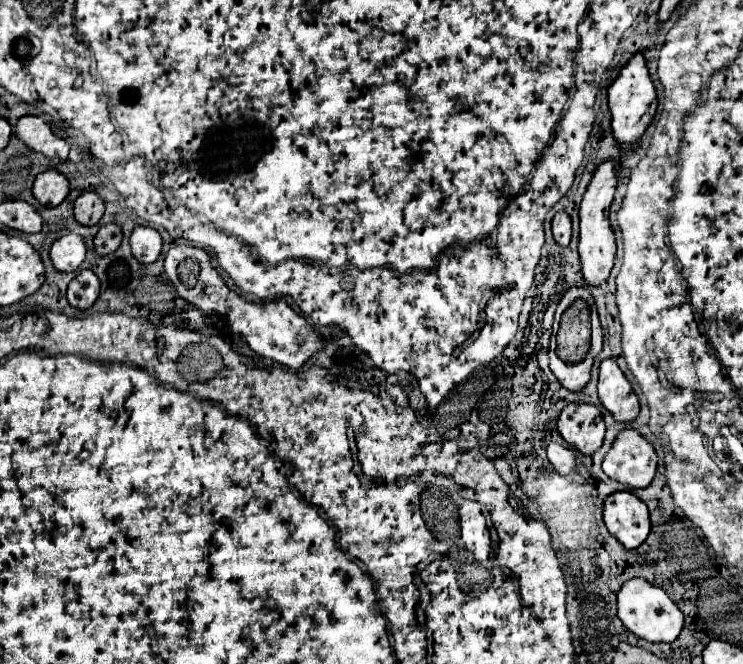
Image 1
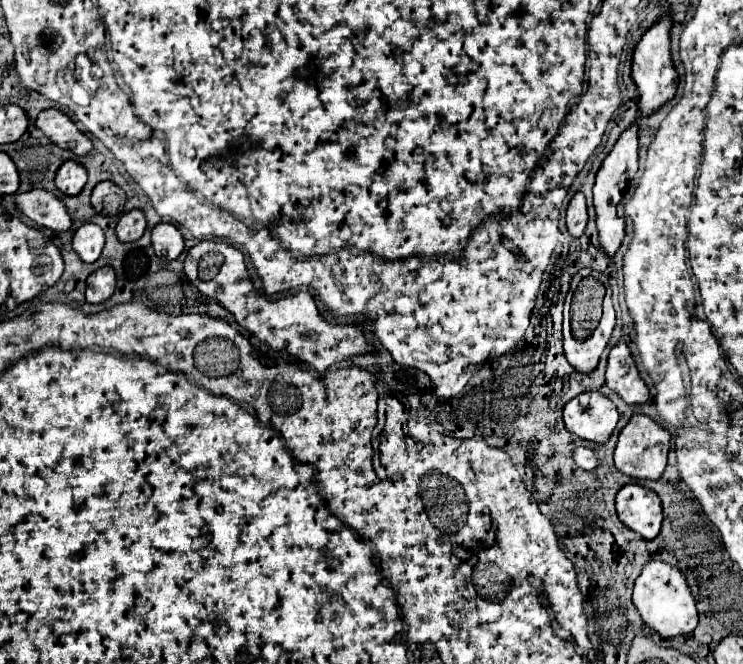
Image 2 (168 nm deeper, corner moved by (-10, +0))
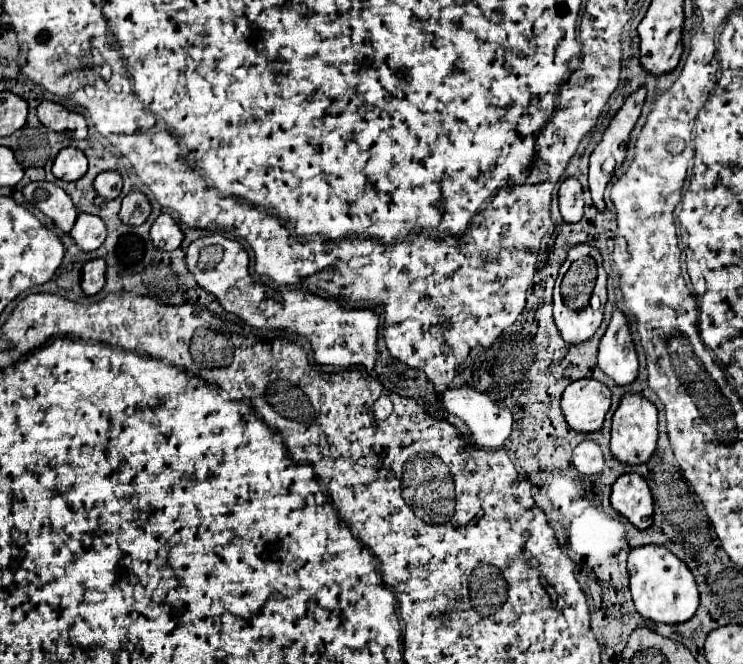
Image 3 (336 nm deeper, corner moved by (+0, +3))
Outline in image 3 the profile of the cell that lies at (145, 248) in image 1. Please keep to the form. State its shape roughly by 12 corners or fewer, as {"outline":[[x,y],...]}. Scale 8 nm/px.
{"outline":[[162,213],[152,229],[156,249],[174,251],[184,233],[176,219]]}

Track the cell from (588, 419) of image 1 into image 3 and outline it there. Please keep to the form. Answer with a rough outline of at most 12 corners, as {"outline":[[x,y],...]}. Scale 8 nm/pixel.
{"outline":[[578,379],[562,395],[562,413],[580,433],[598,431],[610,389]]}

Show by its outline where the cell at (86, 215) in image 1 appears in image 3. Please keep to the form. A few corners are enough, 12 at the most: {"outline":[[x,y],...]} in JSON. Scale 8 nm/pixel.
{"outline":[[104,171],[94,187],[100,197],[112,201],[122,191],[122,173]]}

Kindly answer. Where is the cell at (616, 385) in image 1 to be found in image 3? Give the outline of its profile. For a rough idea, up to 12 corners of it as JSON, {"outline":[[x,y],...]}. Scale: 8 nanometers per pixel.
{"outline":[[618,309],[600,339],[598,367],[616,385],[638,375],[628,317]]}

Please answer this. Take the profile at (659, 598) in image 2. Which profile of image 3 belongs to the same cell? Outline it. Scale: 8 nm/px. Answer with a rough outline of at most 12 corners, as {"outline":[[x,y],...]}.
{"outline":[[662,545],[628,555],[634,605],[654,623],[684,623],[700,593]]}

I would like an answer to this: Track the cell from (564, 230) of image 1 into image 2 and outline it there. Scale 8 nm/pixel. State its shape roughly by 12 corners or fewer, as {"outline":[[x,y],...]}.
{"outline":[[576,194],[566,212],[570,236],[580,238],[588,222],[586,202]]}

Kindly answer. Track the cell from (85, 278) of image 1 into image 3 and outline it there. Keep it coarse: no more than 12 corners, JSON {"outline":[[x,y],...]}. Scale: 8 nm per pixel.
{"outline":[[104,259],[82,269],[82,291],[96,295],[104,287]]}

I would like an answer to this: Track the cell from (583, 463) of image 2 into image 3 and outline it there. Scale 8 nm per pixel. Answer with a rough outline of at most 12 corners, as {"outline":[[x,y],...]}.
{"outline":[[594,441],[576,445],[572,459],[582,475],[602,473],[604,453]]}

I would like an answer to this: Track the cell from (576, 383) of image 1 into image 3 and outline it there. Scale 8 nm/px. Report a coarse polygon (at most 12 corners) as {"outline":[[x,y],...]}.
{"outline":[[606,271],[588,307],[556,323],[564,341],[590,339],[602,323],[606,303]]}

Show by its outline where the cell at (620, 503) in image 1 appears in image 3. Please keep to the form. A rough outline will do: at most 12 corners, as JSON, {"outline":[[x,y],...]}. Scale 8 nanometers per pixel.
{"outline":[[638,473],[618,477],[612,507],[638,529],[652,525],[652,493]]}

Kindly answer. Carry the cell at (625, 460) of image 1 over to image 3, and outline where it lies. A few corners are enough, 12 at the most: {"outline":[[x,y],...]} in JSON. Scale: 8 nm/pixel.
{"outline":[[626,393],[612,419],[612,455],[646,463],[656,449],[658,411]]}

